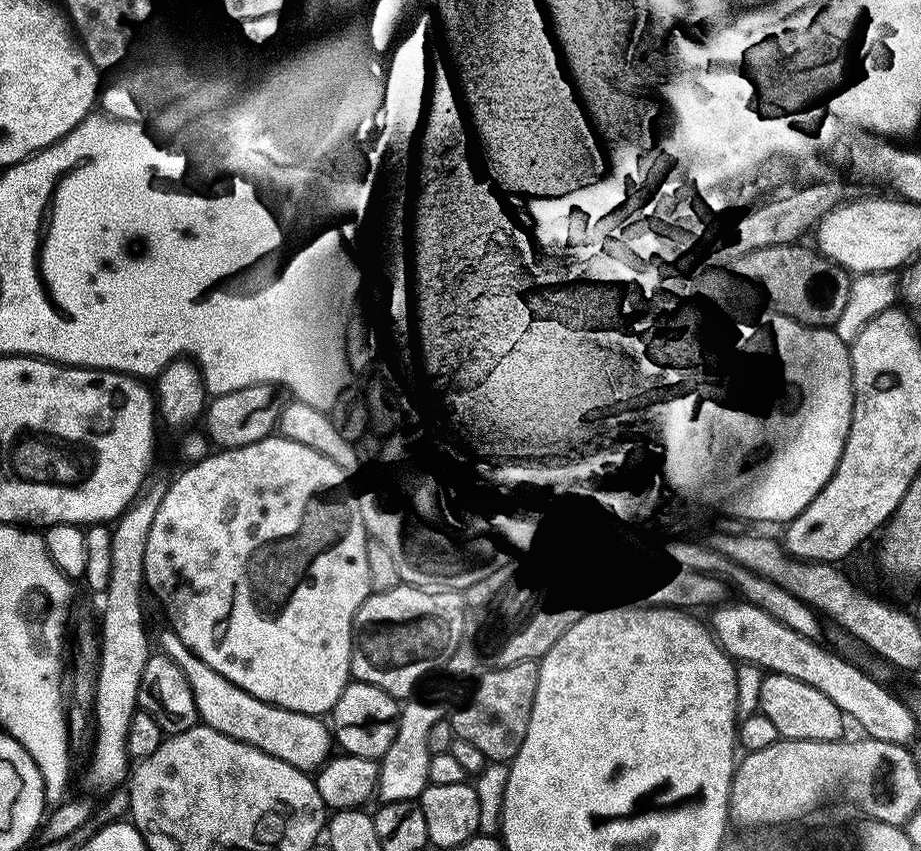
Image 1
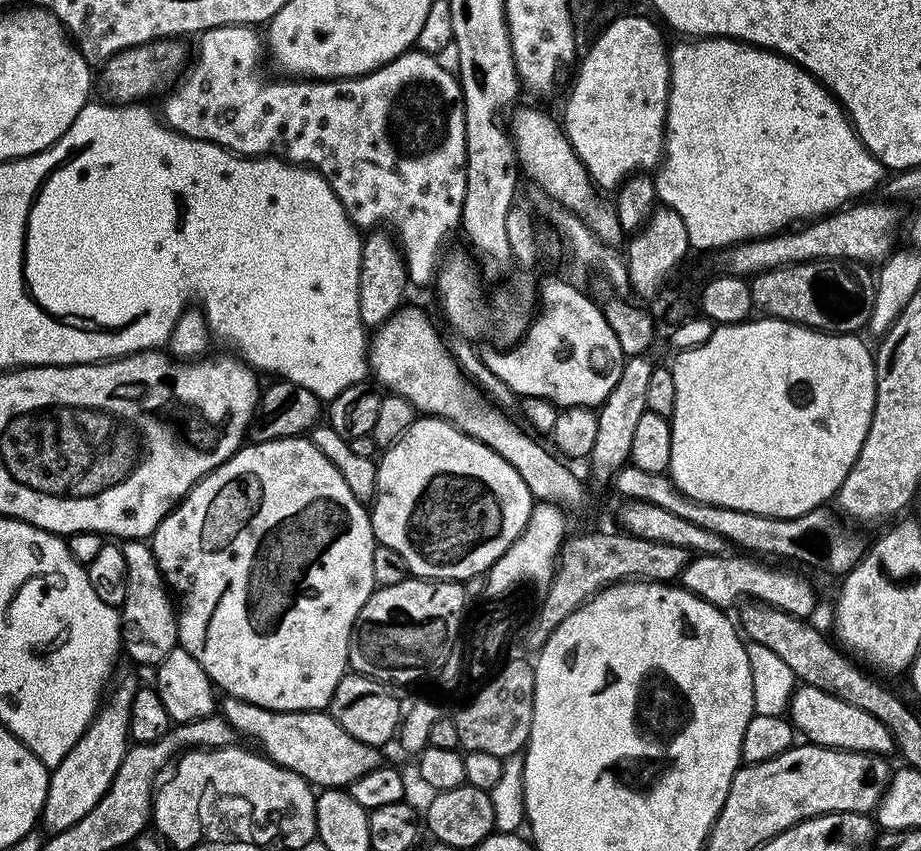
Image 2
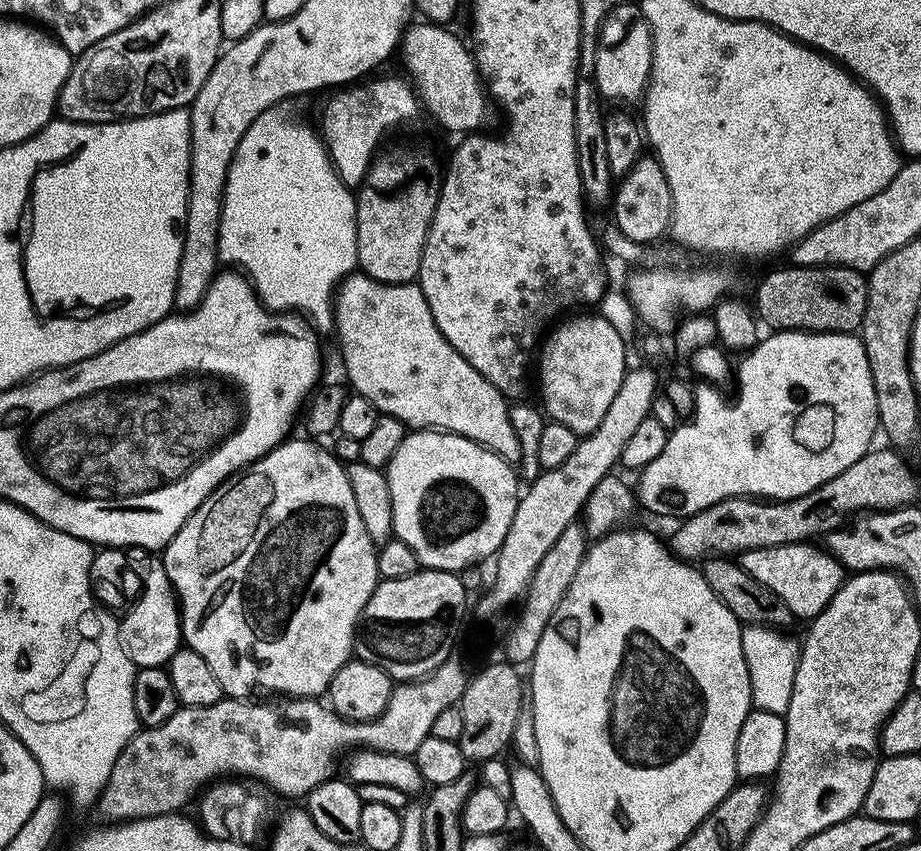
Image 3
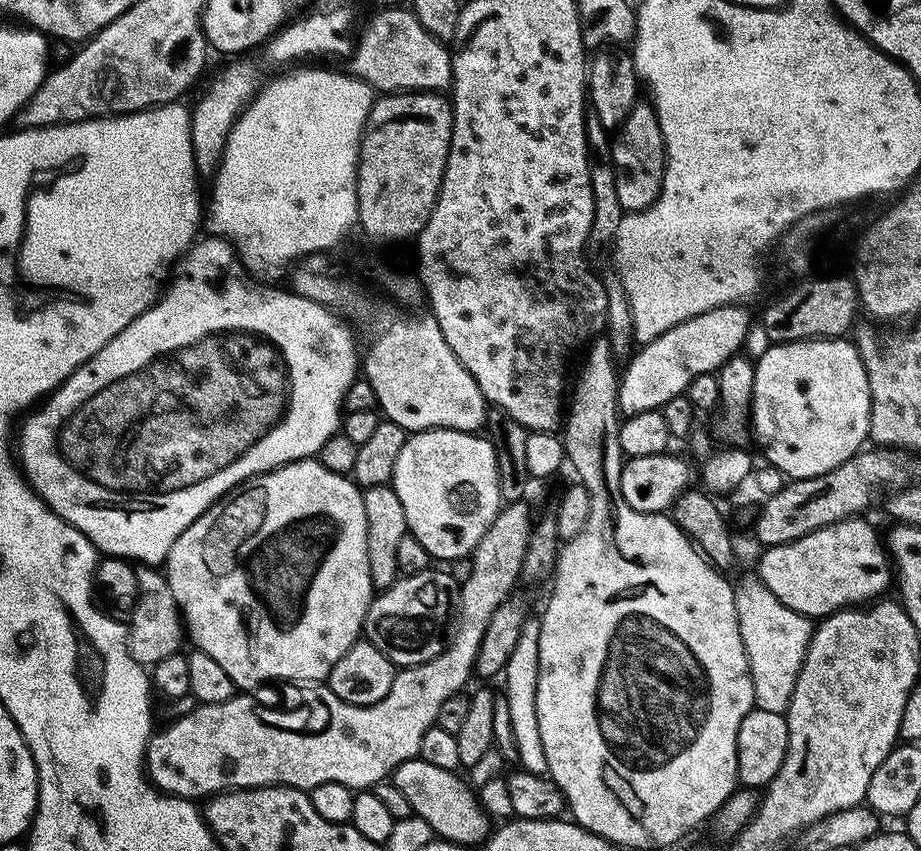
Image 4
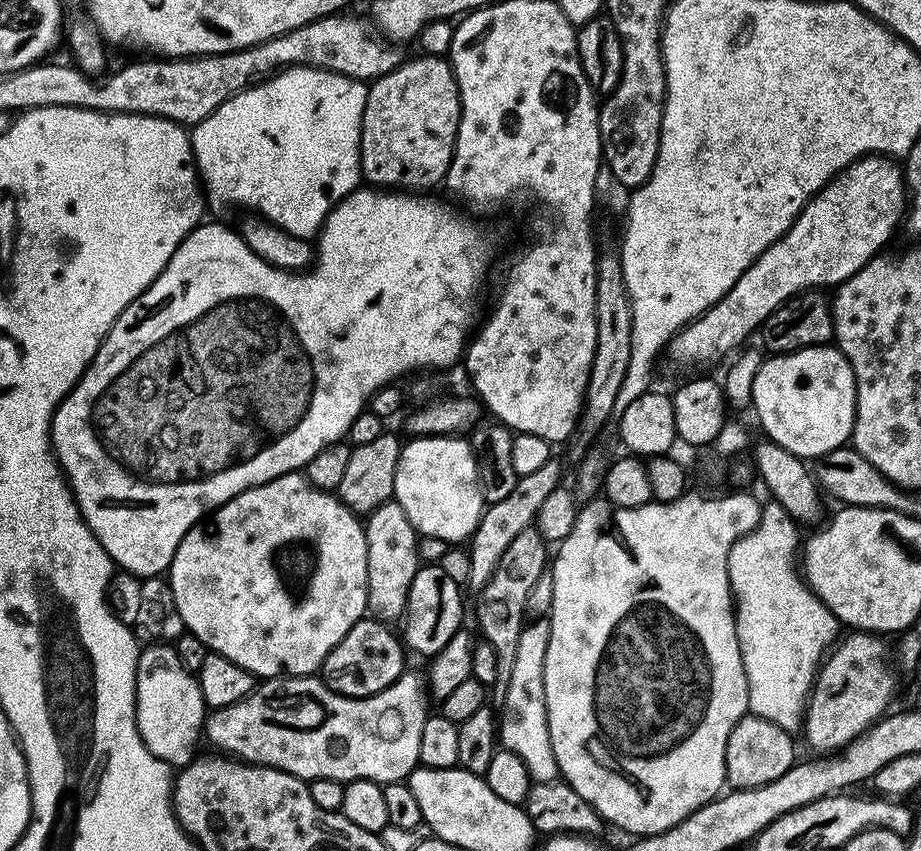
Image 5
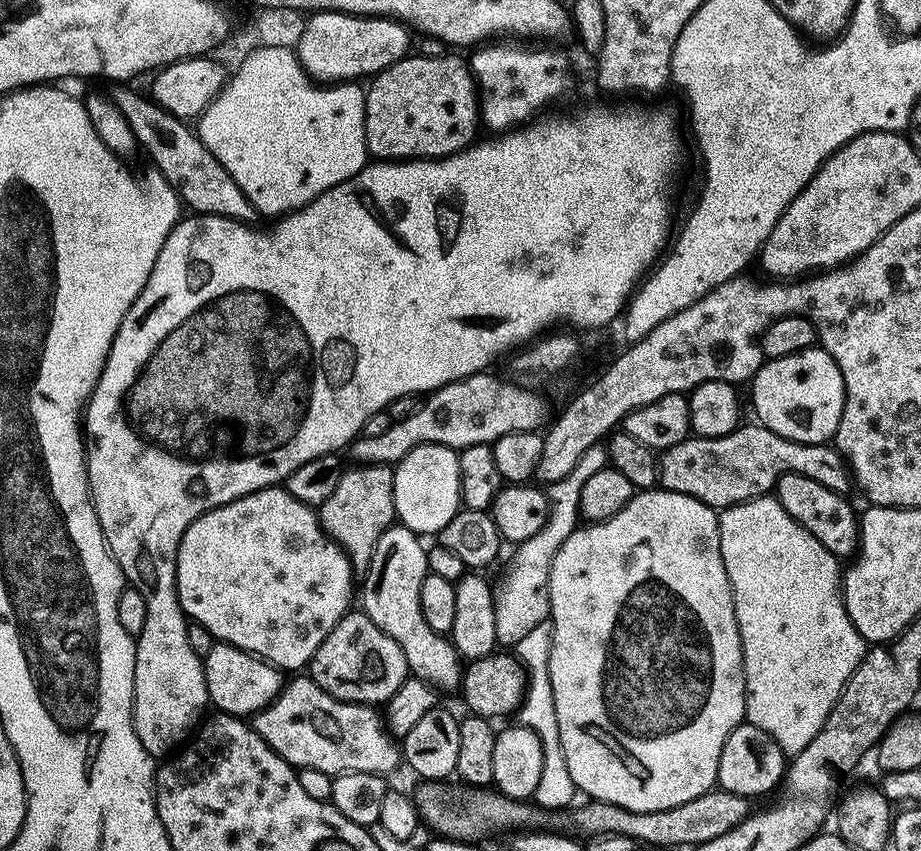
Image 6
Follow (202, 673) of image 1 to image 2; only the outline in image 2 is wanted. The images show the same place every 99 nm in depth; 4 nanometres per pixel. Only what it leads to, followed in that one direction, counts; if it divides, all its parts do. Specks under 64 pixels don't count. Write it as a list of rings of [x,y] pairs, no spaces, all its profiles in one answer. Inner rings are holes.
[[[225,699],[222,715],[241,737],[249,736],[262,749],[263,755],[278,766],[298,774],[320,790],[351,789],[358,778],[366,778],[382,767],[381,749],[371,748],[346,734],[342,726],[327,711],[322,712],[271,712],[245,700]]]

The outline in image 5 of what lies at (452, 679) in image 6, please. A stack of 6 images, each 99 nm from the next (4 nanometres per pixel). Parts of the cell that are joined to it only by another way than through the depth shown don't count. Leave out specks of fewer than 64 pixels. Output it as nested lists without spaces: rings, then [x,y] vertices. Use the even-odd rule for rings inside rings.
[[[393,502],[384,504],[367,517],[366,531],[368,533],[368,607],[371,615],[381,622],[403,621],[404,611],[408,609],[410,586],[414,586],[414,578],[422,567],[416,527],[412,525],[410,518],[406,518],[406,510],[402,510],[400,504]]]

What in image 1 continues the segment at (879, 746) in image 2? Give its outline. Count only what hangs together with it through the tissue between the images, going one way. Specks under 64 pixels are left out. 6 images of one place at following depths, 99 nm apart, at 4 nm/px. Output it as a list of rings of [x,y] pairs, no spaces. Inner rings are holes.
[[[789,676],[767,677],[768,685],[764,688],[764,697],[760,704],[763,715],[778,728],[778,734],[785,740],[817,740],[818,742],[834,743],[843,741],[844,727],[850,724],[849,717],[826,694],[814,690],[814,686],[806,686]]]

